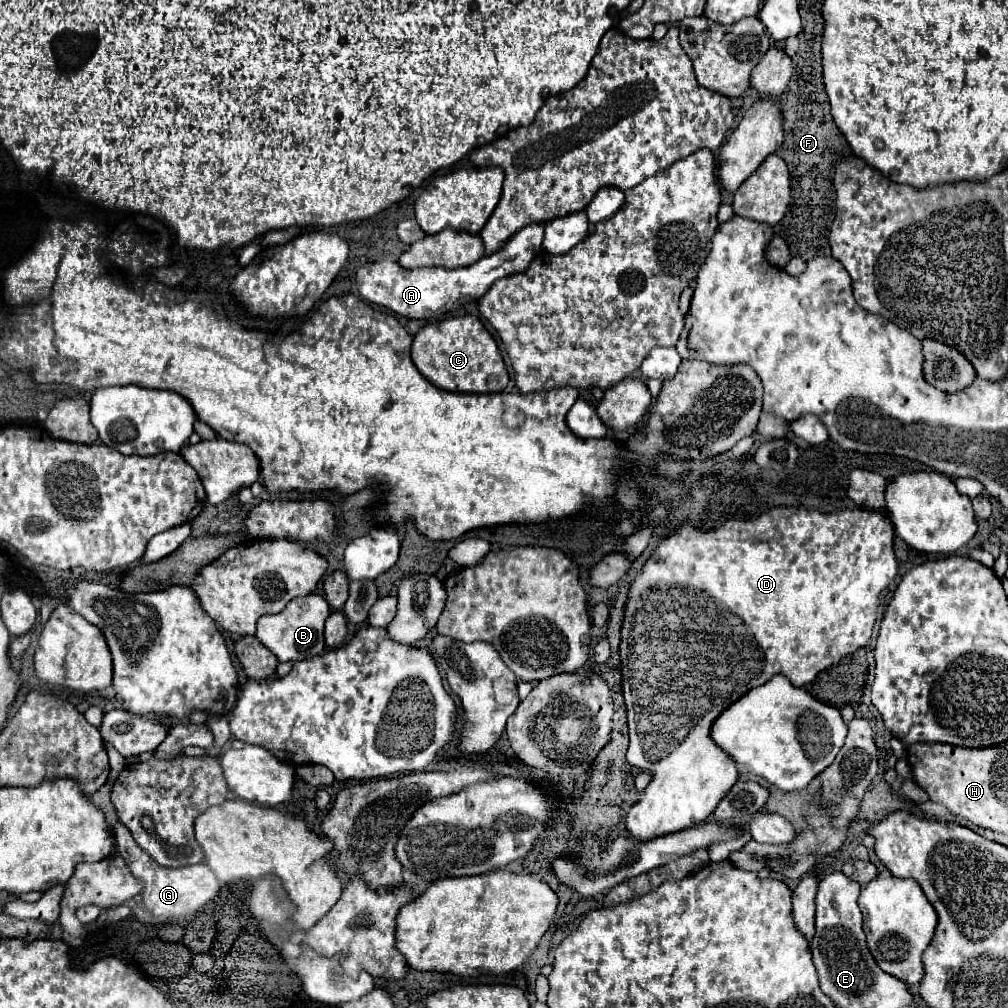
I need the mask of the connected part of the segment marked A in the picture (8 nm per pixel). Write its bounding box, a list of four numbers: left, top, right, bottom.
[356,223,544,320]

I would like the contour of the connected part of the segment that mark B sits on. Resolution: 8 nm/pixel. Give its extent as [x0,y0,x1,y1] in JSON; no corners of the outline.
[256,594,330,662]

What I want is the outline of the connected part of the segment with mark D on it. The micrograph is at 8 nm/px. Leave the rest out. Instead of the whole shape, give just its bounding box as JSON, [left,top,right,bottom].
[620,496,898,840]

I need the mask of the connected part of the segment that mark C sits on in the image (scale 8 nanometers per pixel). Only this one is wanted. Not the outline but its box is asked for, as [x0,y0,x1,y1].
[412,314,508,394]

